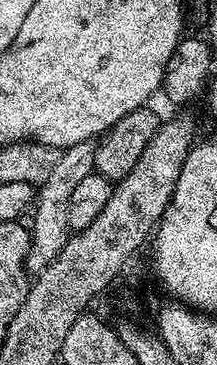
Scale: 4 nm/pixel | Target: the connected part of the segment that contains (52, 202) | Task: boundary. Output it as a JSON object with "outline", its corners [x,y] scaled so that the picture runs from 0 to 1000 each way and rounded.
{"outline":[[[410,384],[286,408],[226,488],[207,488],[207,499],[175,507],[152,589],[138,595],[147,603],[134,603],[143,682],[120,715],[129,748],[175,751],[207,740],[281,696],[318,649],[318,542],[341,515],[438,468],[438,408],[442,397]]]}

